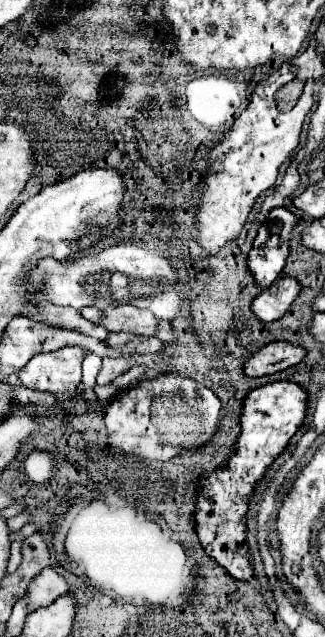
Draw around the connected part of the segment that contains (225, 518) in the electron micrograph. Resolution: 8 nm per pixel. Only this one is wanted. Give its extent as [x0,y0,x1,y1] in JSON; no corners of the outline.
[196,380,308,580]

